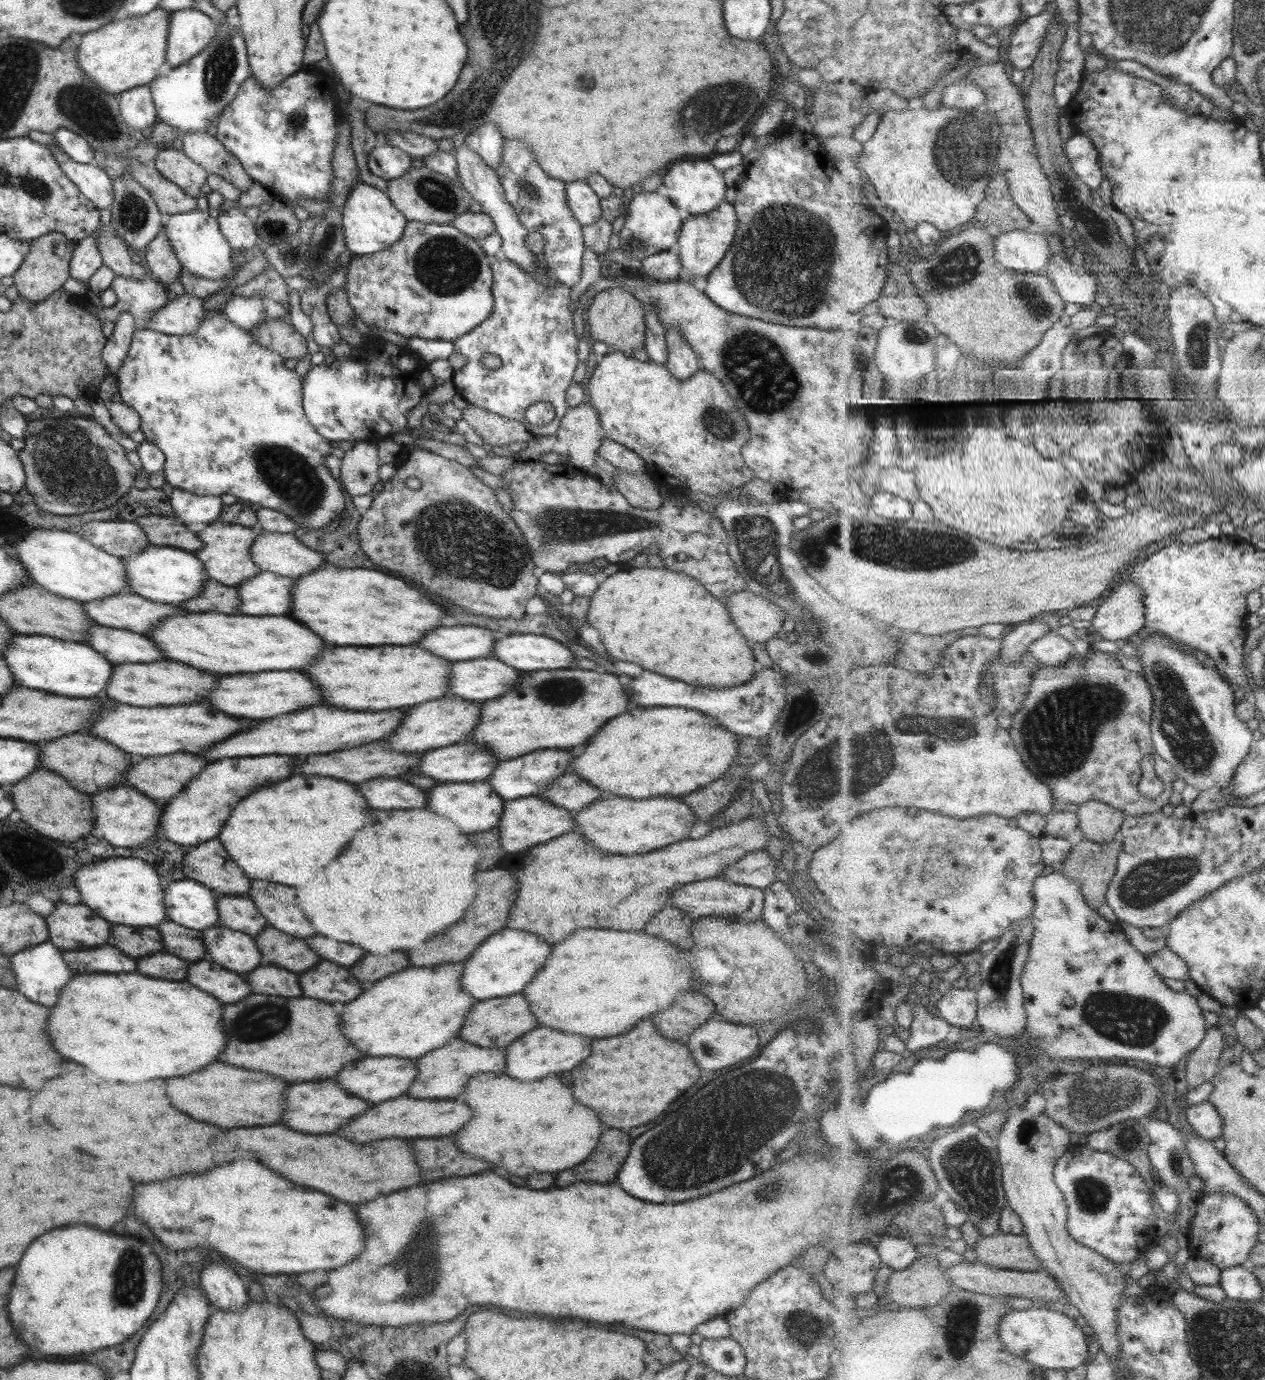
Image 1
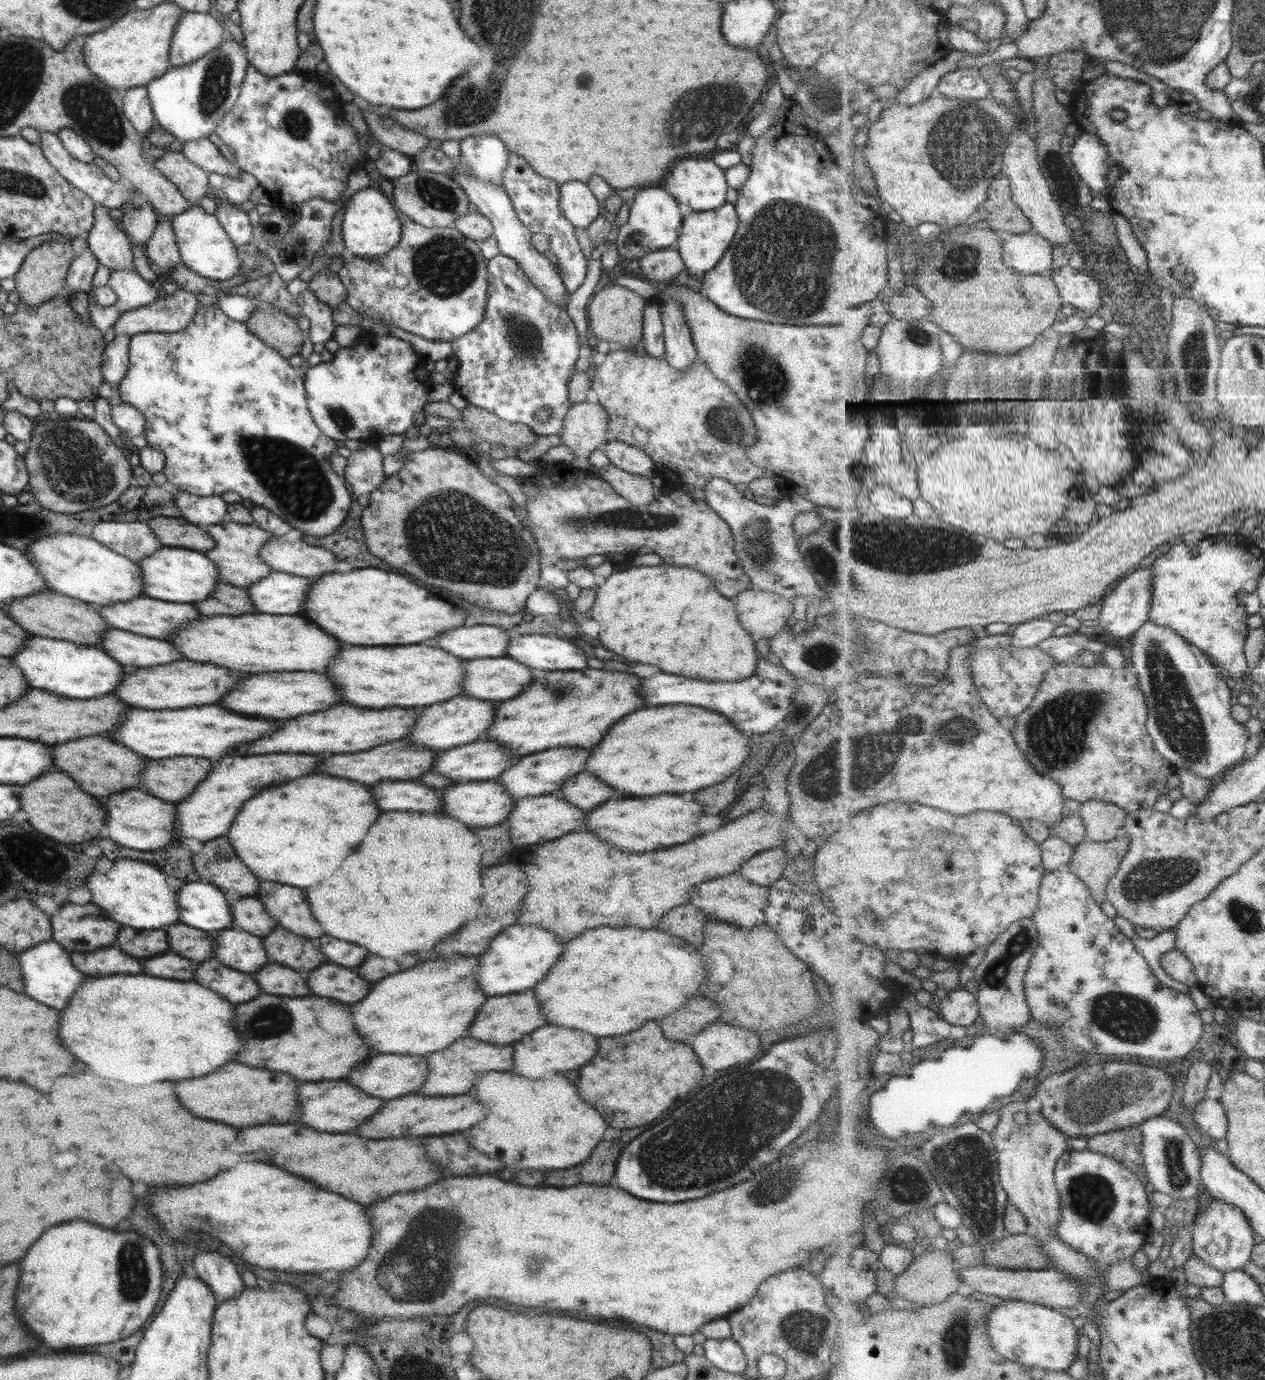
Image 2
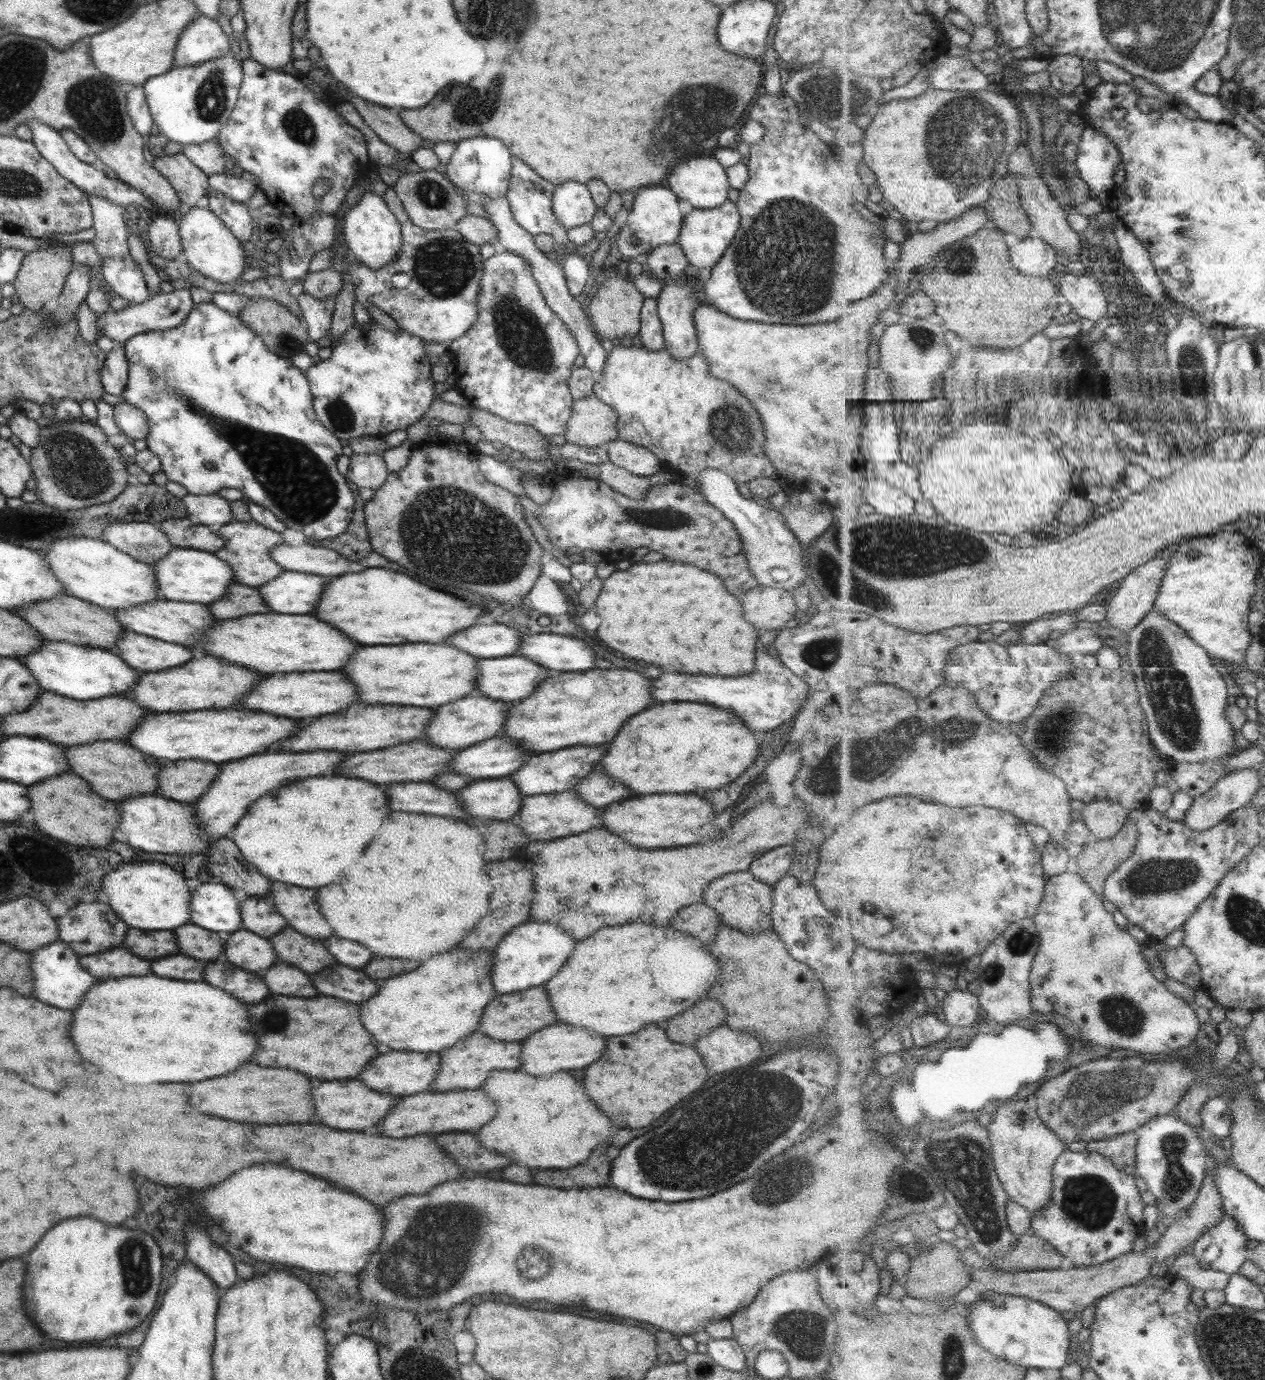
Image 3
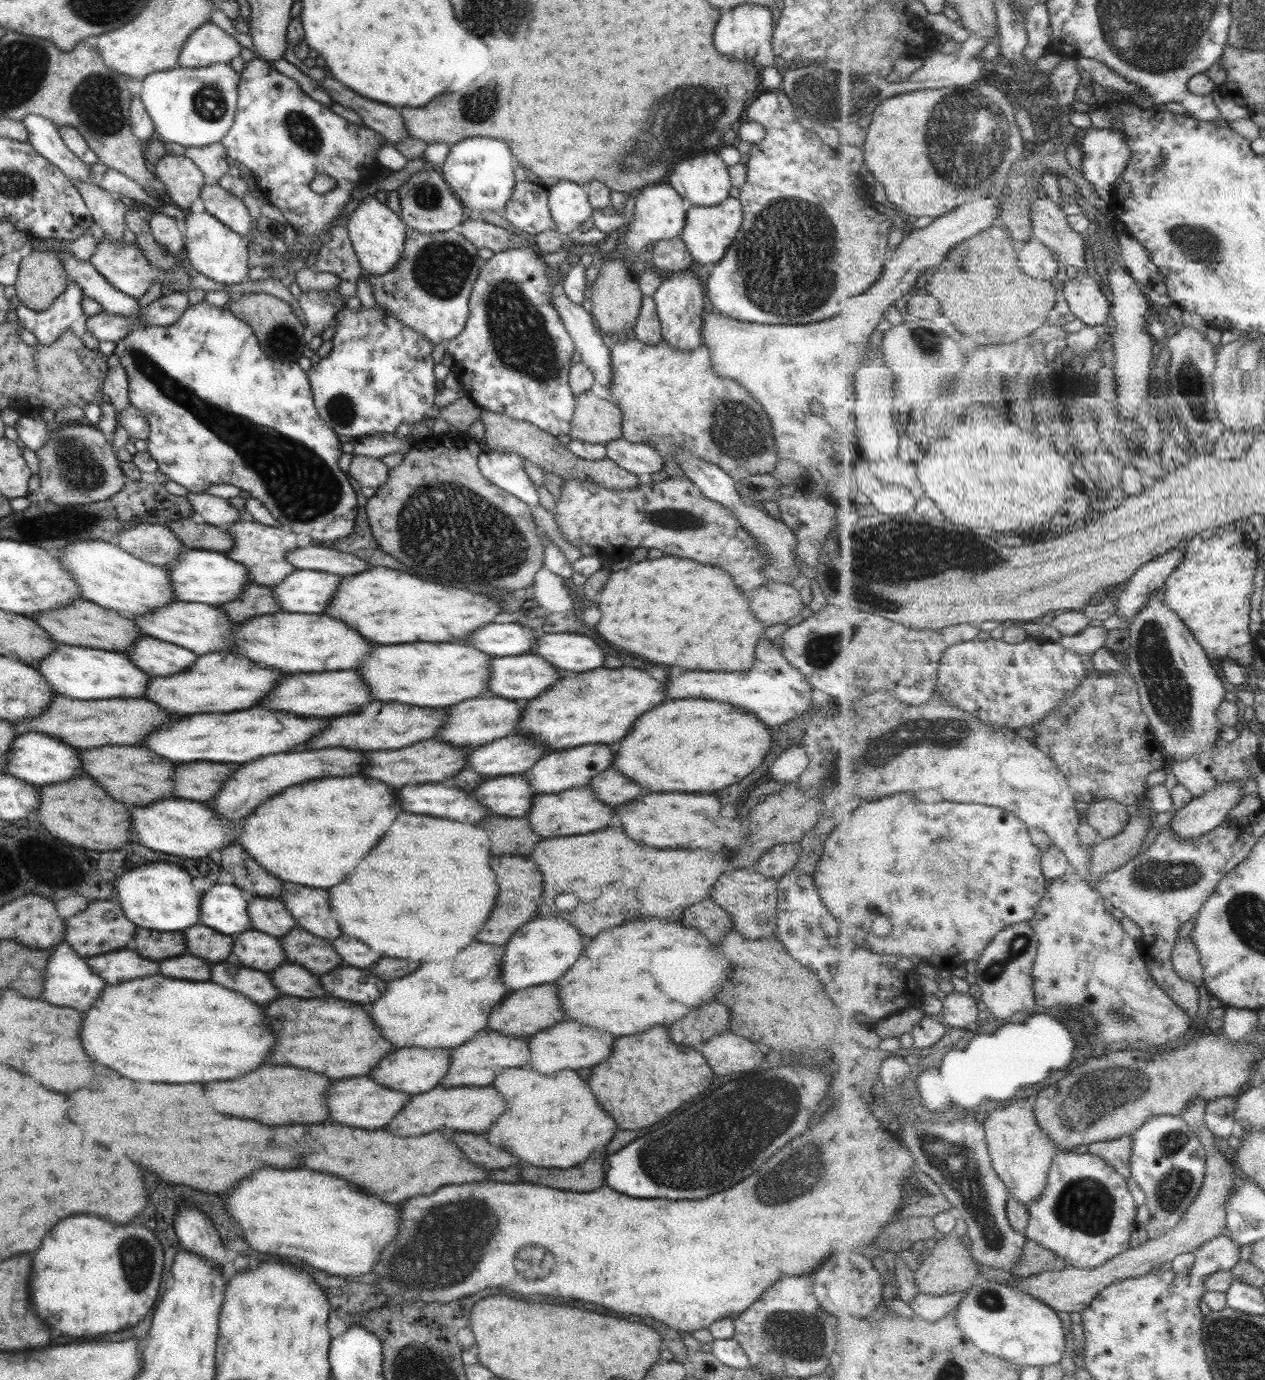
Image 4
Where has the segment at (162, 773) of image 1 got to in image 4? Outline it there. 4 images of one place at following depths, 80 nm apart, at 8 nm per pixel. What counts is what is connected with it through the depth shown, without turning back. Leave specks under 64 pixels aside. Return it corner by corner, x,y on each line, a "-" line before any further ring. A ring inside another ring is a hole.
209,762
180,764
181,766
175,768
175,778
172,778
174,791
170,796
200,803
213,801
215,794
233,772
225,764

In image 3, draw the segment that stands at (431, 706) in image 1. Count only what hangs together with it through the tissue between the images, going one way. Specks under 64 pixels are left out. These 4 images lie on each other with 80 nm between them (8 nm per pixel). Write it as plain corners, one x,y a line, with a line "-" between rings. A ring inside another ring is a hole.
475,693
475,696
464,696
459,700
454,700
451,704
435,707
433,720
425,730
425,738
439,748
463,748
463,746
473,746
475,742
483,742
491,736
501,734
503,722
507,718
507,708
509,703
487,698

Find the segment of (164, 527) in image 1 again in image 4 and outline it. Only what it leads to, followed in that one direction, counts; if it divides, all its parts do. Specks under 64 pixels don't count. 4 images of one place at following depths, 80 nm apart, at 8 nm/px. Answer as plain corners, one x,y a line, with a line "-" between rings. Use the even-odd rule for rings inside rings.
190,518
180,519
165,525
171,534
189,550
207,550
227,553
234,546
227,531
207,524
199,524

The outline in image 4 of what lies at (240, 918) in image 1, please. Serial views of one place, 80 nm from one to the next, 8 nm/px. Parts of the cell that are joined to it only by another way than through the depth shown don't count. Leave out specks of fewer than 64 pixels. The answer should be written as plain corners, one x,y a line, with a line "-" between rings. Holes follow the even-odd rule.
253,896
248,902
246,911
250,918
251,929
278,939
296,927
296,920
279,898

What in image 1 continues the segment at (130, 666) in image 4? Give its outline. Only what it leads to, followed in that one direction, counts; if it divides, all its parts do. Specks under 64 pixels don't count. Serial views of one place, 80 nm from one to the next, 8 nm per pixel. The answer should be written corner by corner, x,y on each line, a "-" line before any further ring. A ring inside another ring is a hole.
43,635
13,638
3,658
19,686
67,698
88,699
104,692
113,665
85,643
64,641

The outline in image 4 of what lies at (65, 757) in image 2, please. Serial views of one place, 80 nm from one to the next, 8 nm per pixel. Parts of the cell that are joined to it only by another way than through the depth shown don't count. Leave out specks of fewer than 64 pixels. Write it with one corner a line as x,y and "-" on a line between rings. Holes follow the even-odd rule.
100,746
79,749
79,752
83,775
98,782
107,791
107,796
117,802
126,806
143,806
167,797
173,798
170,796
174,791
171,776
175,764
143,746

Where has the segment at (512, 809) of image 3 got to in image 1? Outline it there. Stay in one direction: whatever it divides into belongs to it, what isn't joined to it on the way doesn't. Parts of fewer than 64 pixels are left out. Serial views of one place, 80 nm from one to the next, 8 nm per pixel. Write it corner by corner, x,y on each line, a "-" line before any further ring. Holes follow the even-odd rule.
460,782
455,784
439,784
429,792
429,810
449,818
455,822
465,834
483,832
498,826
500,815
504,809
504,802
499,799
487,784
487,782

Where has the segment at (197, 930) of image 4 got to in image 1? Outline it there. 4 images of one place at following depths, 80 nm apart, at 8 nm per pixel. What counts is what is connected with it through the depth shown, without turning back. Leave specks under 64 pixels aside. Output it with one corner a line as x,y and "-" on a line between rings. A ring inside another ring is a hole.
169,920
160,922
157,930
162,938
163,952
178,956
189,964
206,958
201,938
202,931
179,926

